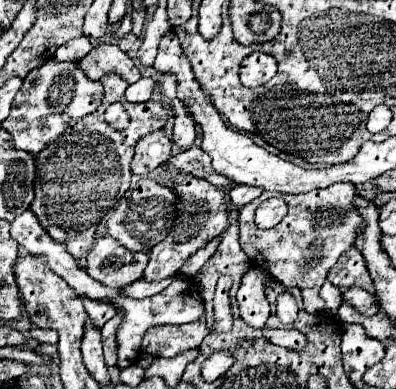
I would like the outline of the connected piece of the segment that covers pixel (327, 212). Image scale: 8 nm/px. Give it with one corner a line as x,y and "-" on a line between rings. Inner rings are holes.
334,183
326,189
314,189
310,193
300,195
286,195
286,193
262,193
252,203
244,205
240,209
238,225
240,225
240,245
244,253
252,259
254,265
262,265
268,269
268,273
278,279
286,287
298,287
304,297
304,309
308,313
320,313
324,311
324,301
320,299
320,287
328,277
328,271
334,267
338,257
354,243
356,229
362,223
362,217
358,217
356,207
352,205
356,197
356,187
352,183
-
268,197
282,197
288,203
288,215
272,229
258,229
254,223
254,211
258,207
258,201
266,201
-
320,239
324,245
324,253
320,257
320,263
314,269
308,269
304,261
304,251
308,249
310,241

